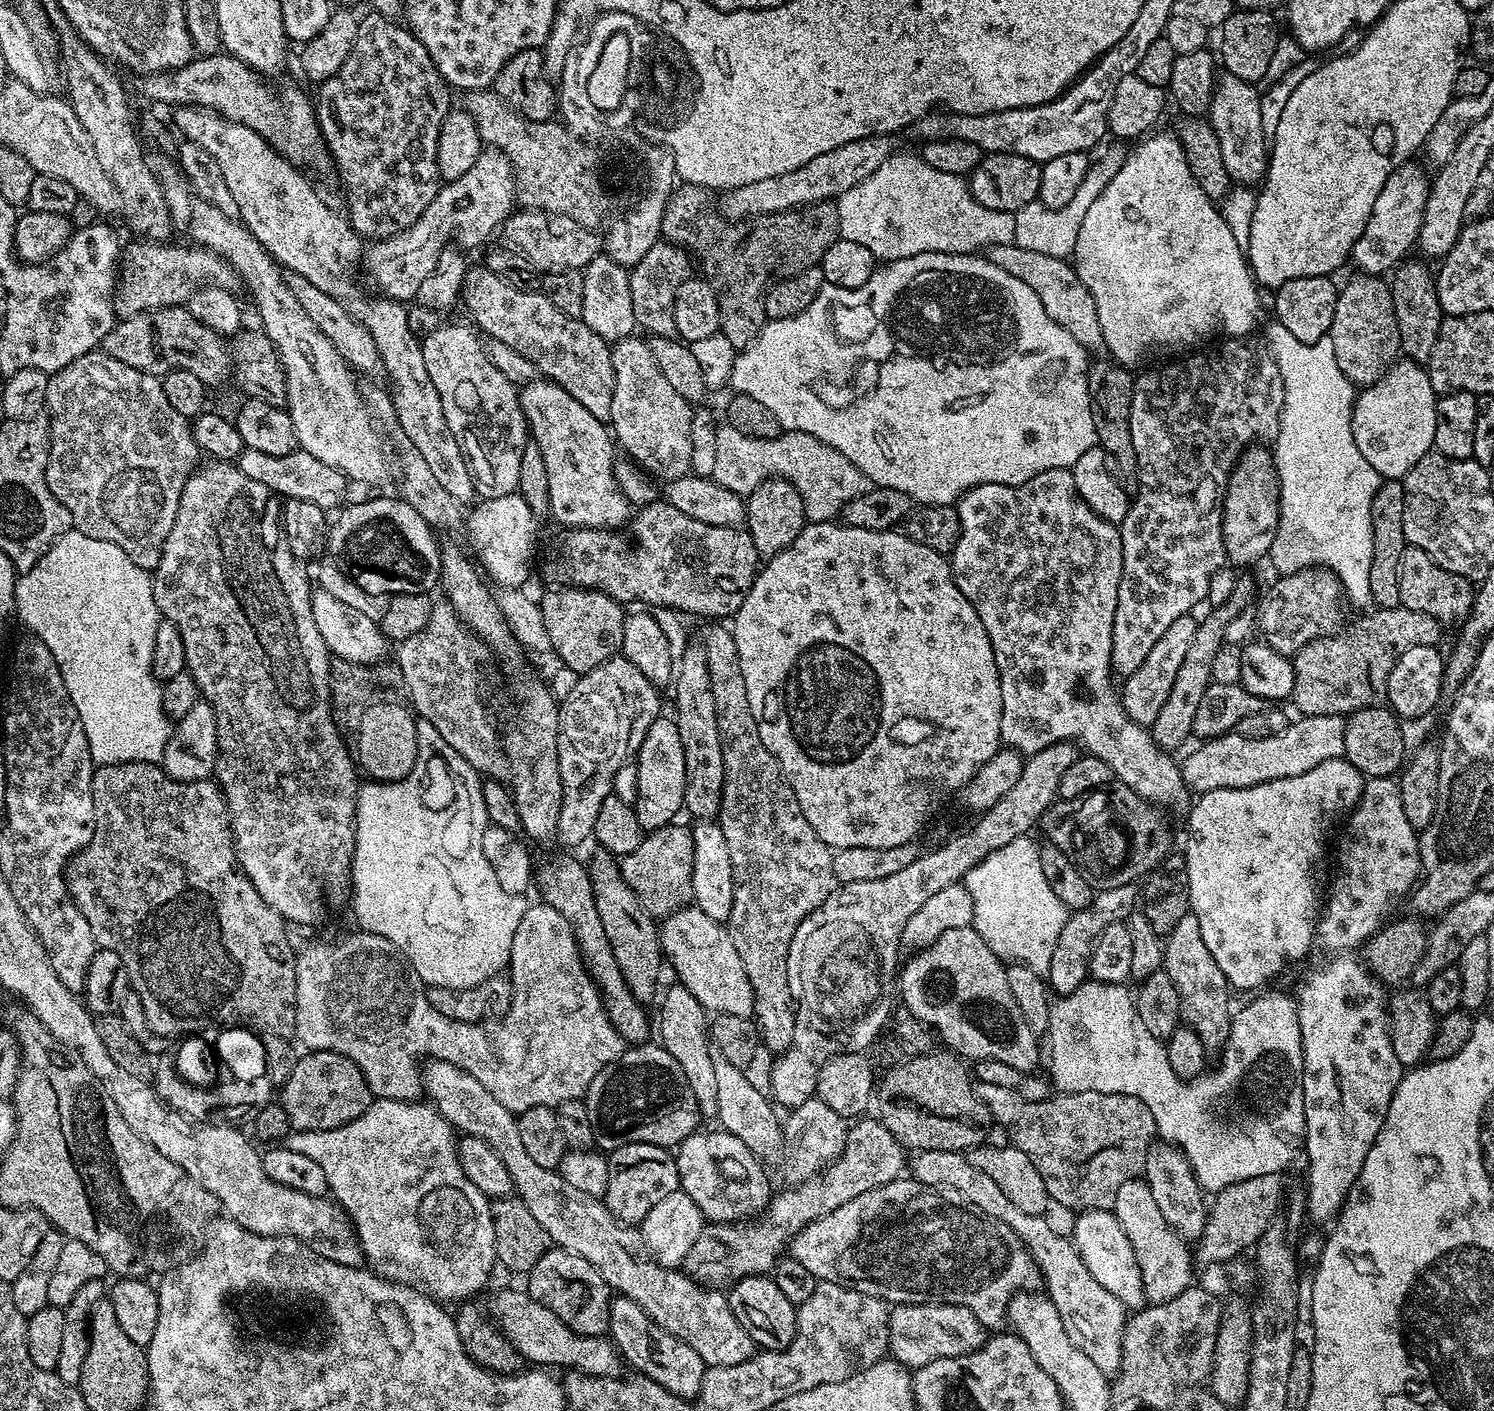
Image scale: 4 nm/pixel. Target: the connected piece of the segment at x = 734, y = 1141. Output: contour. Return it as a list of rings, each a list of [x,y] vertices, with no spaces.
[[[723,1128],[710,1132],[697,1130],[675,1149],[681,1191],[694,1198],[696,1208],[705,1221],[719,1226],[725,1222],[743,1222],[767,1209],[774,1195],[763,1163],[740,1140]]]

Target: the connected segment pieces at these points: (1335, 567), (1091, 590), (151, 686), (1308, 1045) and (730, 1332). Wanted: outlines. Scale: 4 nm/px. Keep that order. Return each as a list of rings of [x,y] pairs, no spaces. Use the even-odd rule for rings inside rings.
[[[1347,384],[1340,392],[1308,392],[1308,396],[1300,404],[1284,404],[1280,411],[1280,425],[1278,434],[1270,451],[1272,461],[1276,464],[1276,476],[1280,480],[1280,517],[1277,520],[1274,540],[1268,551],[1267,559],[1272,560],[1272,564],[1277,568],[1280,576],[1289,576],[1303,568],[1328,568],[1340,580],[1340,585],[1344,587],[1344,595],[1347,603],[1356,608],[1367,609],[1372,604],[1370,594],[1370,562],[1372,561],[1372,551],[1374,550],[1374,538],[1370,530],[1370,506],[1378,486],[1382,483],[1382,478],[1362,458],[1362,450],[1358,450],[1358,442],[1354,442],[1354,430],[1352,429],[1352,408],[1356,405],[1357,389],[1351,384]]]
[[[1051,468],[1038,474],[1021,485],[978,485],[964,493],[955,501],[954,509],[960,523],[960,536],[957,544],[950,553],[953,580],[962,594],[978,608],[978,617],[989,635],[990,644],[993,646],[994,662],[997,663],[1000,675],[1002,694],[1001,714],[1001,741],[1011,751],[1023,754],[1025,757],[1034,755],[1035,752],[1044,750],[1054,743],[1073,741],[1087,755],[1094,758],[1102,758],[1106,766],[1110,766],[1113,777],[1127,788],[1133,788],[1142,798],[1146,798],[1151,804],[1161,809],[1173,808],[1181,814],[1187,813],[1190,808],[1189,789],[1184,783],[1184,774],[1179,763],[1171,760],[1169,753],[1159,748],[1154,742],[1151,731],[1147,727],[1132,721],[1123,708],[1121,693],[1117,685],[1112,685],[1114,673],[1112,670],[1112,635],[1114,634],[1114,610],[1118,606],[1118,586],[1122,578],[1122,538],[1120,529],[1115,524],[1106,522],[1078,494],[1078,486],[1074,486],[1074,478],[1067,468]]]
[[[75,530],[63,532],[58,539],[43,549],[40,561],[27,569],[23,576],[28,580],[28,620],[23,624],[33,636],[37,636],[54,654],[54,662],[58,662],[58,670],[64,679],[64,691],[68,693],[68,699],[76,710],[76,716],[82,722],[82,730],[86,730],[88,749],[93,761],[97,765],[121,764],[131,760],[141,760],[147,764],[155,764],[163,761],[164,751],[168,745],[168,738],[172,735],[173,725],[164,713],[162,706],[162,684],[152,672],[152,659],[154,658],[154,634],[158,630],[162,619],[154,602],[154,590],[152,589],[152,576],[145,565],[138,562],[137,557],[131,556],[122,546],[114,542],[106,542],[102,538],[90,538],[86,534]]]
[[[1336,956],[1317,968],[1312,968],[1300,980],[1300,985],[1294,991],[1296,1013],[1298,1014],[1298,1026],[1302,1034],[1302,1054],[1304,1055],[1304,1077],[1302,1078],[1302,1090],[1304,1091],[1304,1139],[1303,1151],[1308,1151],[1308,1188],[1306,1187],[1306,1216],[1311,1220],[1335,1221],[1339,1216],[1344,1202],[1348,1198],[1348,1191],[1354,1186],[1358,1174],[1362,1170],[1362,1162],[1366,1162],[1366,1154],[1370,1154],[1370,1146],[1374,1146],[1374,1138],[1378,1138],[1378,1130],[1382,1130],[1382,1122],[1386,1118],[1386,1110],[1390,1110],[1390,1102],[1400,1085],[1400,1078],[1406,1068],[1398,1062],[1396,1046],[1392,1042],[1390,1031],[1390,1017],[1386,1007],[1385,985],[1381,984],[1359,959],[1352,956]]]
[[[429,1059],[423,1065],[421,1075],[423,1091],[443,1119],[459,1133],[486,1141],[492,1148],[493,1155],[503,1162],[505,1175],[511,1181],[515,1195],[524,1203],[526,1210],[530,1210],[530,1214],[534,1214],[538,1226],[542,1226],[542,1230],[546,1230],[549,1241],[555,1247],[565,1248],[568,1252],[586,1258],[586,1262],[590,1262],[590,1266],[594,1266],[594,1270],[598,1270],[598,1274],[602,1274],[602,1278],[613,1293],[638,1302],[638,1306],[642,1306],[642,1310],[646,1310],[646,1314],[654,1323],[662,1326],[662,1330],[677,1336],[682,1342],[686,1342],[686,1346],[690,1346],[704,1359],[705,1365],[734,1366],[738,1362],[746,1362],[752,1357],[754,1347],[752,1348],[751,1334],[753,1335],[753,1333],[745,1327],[741,1317],[736,1316],[730,1310],[727,1295],[723,1291],[704,1287],[698,1281],[689,1278],[679,1267],[663,1268],[660,1265],[663,1263],[652,1258],[639,1260],[632,1253],[632,1240],[628,1237],[629,1229],[617,1220],[614,1214],[610,1214],[603,1199],[590,1194],[582,1194],[582,1190],[574,1190],[574,1186],[571,1186],[570,1182],[561,1178],[559,1171],[539,1166],[537,1162],[532,1161],[530,1154],[526,1151],[526,1146],[522,1143],[522,1136],[518,1132],[515,1113],[502,1106],[482,1082],[470,1075],[468,1071],[462,1070],[457,1064],[448,1063],[445,1060]]]

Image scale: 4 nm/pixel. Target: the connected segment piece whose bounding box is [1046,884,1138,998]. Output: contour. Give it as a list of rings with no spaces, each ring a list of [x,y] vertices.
[[[1127,884],[1121,888],[1106,888],[1097,891],[1088,908],[1073,911],[1068,924],[1058,937],[1057,949],[1054,950],[1054,956],[1050,961],[1050,968],[1046,977],[1047,987],[1060,998],[1076,992],[1080,984],[1089,979],[1088,961],[1092,958],[1090,945],[1095,941],[1097,935],[1104,931],[1107,924],[1123,921],[1137,911],[1137,908],[1137,885]]]

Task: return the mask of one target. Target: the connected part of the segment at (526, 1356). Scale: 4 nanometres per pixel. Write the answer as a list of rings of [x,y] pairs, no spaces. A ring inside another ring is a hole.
[[[502,1290],[488,1304],[489,1315],[496,1321],[497,1328],[503,1333],[505,1338],[510,1341],[516,1350],[518,1350],[521,1359],[534,1363],[534,1366],[543,1366],[546,1368],[555,1368],[554,1366],[566,1366],[568,1370],[575,1370],[581,1375],[594,1377],[614,1377],[621,1375],[620,1364],[622,1358],[615,1348],[615,1345],[607,1337],[578,1335],[570,1330],[568,1326],[552,1310],[536,1302],[531,1295],[520,1290]]]

